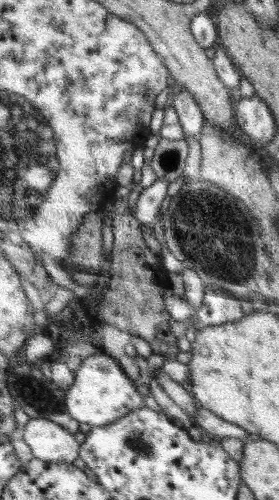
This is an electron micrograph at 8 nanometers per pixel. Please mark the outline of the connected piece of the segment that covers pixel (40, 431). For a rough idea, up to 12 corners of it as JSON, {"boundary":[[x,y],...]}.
{"boundary":[[44,417],[28,420],[23,439],[34,458],[78,459],[76,438]]}

